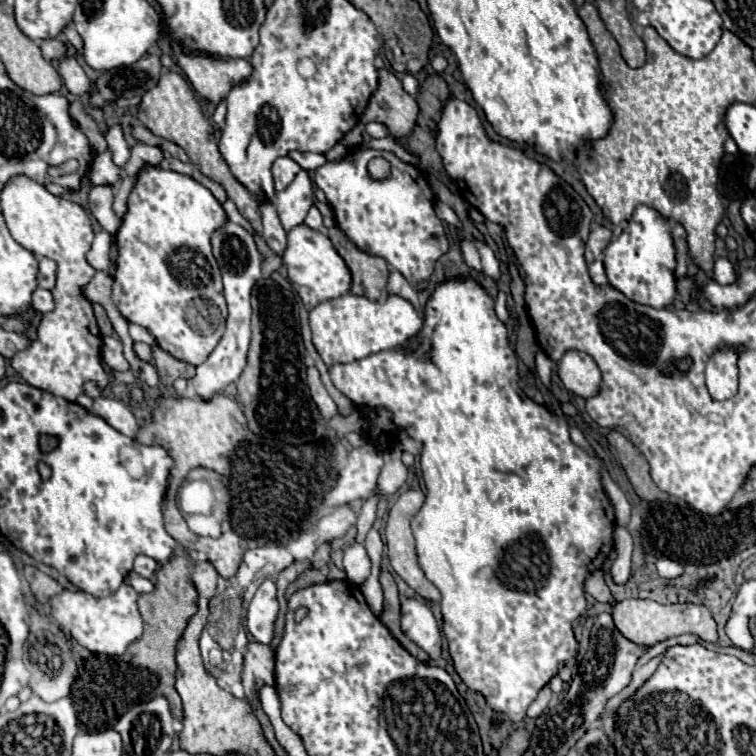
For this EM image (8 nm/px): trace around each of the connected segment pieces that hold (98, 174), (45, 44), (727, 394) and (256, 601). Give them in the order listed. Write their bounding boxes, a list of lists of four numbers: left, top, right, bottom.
[[88,150,120,184],[40,38,66,60],[706,348,738,400],[246,580,278,644]]

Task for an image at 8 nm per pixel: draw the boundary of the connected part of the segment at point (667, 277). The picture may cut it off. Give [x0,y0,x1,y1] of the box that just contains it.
[604,206,676,308]

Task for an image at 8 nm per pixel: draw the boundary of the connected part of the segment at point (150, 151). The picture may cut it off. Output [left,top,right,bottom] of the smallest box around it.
[124,142,162,176]

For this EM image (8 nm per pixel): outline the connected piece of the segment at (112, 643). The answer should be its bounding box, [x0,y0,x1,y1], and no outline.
[50,584,144,656]

